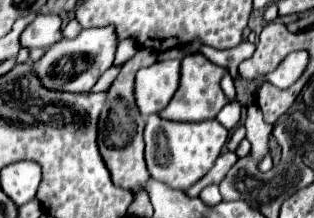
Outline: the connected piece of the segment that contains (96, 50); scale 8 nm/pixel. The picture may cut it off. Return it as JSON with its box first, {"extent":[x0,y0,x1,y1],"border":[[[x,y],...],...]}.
{"extent":[32,27,116,93],"border":[[[110,27],[82,29],[76,39],[62,39],[46,49],[46,53],[32,65],[32,71],[40,79],[42,87],[50,91],[68,91],[68,93],[84,93],[94,87],[98,77],[110,69],[116,53],[116,35],[112,35]]]}

